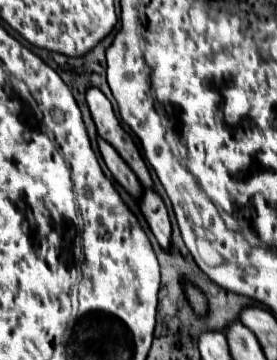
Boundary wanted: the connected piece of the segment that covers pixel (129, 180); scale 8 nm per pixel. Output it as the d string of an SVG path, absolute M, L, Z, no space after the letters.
M98 138L98 150L110 170L110 174L114 176L114 180L132 196L132 198L140 198L142 194L142 184L138 182L136 174L130 170L130 166L116 154L116 150L104 140L104 138Z

